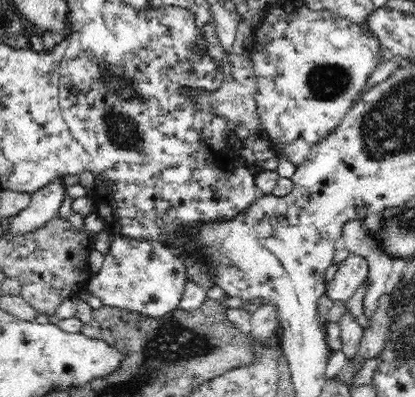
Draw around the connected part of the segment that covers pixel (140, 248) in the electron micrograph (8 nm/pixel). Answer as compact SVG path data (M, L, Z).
M116 234L111 238L102 268L86 290L101 298L106 306L138 312L143 318L155 320L181 310L188 282L185 265L174 249L159 242Z

